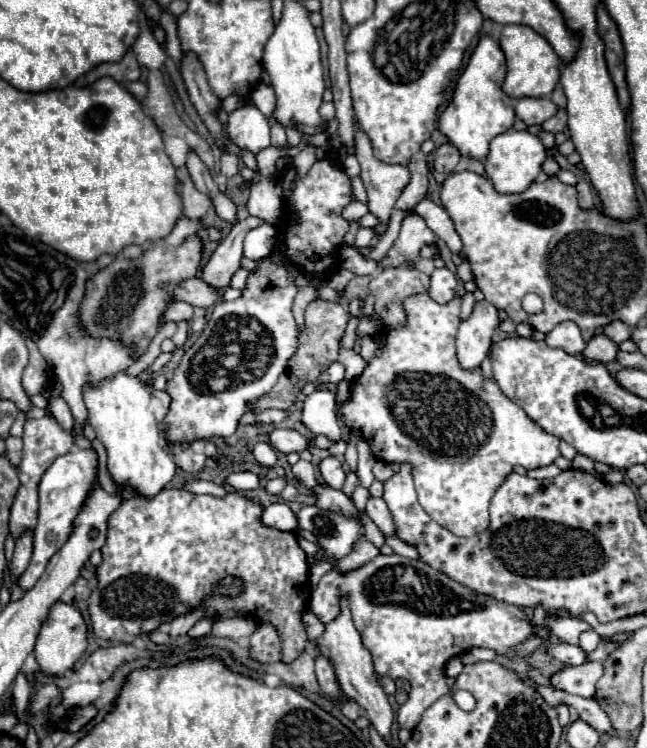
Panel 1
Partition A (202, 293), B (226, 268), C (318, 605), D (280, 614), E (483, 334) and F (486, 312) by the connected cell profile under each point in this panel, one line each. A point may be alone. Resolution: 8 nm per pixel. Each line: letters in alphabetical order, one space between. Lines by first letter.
A
B
C
D
E F

